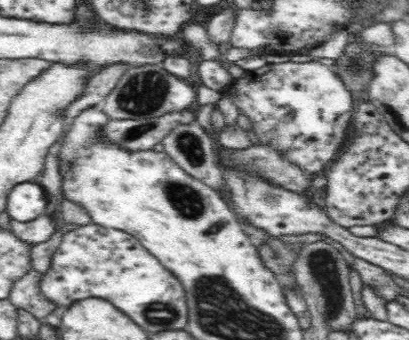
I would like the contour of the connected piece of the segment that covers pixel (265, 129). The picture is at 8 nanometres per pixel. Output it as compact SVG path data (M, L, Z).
M286 61L284 64L266 65L268 72L262 72L264 66L236 82L236 102L254 122L260 141L264 144L272 138L270 130L278 126L286 114L294 112L296 122L300 126L300 134L282 154L292 160L292 165L316 176L344 144L346 128L351 124L353 116L354 97L346 83L342 82L342 77L319 61L311 61L308 64L292 64Z

